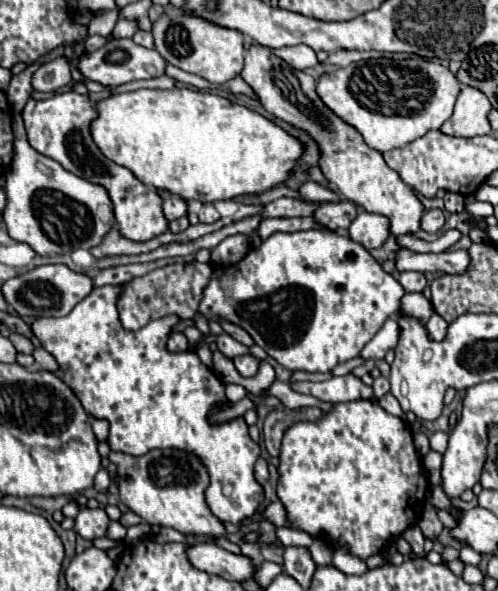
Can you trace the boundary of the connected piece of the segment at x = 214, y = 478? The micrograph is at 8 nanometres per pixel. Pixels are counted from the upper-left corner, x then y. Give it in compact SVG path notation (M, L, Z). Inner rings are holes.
M105 285L105 287L95 287L93 289L93 293L89 293L89 297L85 297L81 303L77 303L75 305L75 309L69 313L69 315L65 315L65 317L39 317L39 319L35 319L33 323L31 323L31 329L33 329L33 335L39 339L39 343L41 343L41 347L45 349L45 351L49 351L53 357L55 357L55 361L59 363L59 369L55 371L55 375L65 383L65 385L69 385L71 389L73 389L73 393L77 395L77 399L81 401L81 405L85 407L85 411L91 415L91 417L95 417L95 419L105 419L107 423L109 423L109 447L111 447L111 451L123 451L123 453L129 453L129 455L145 455L145 453L149 453L151 449L179 449L179 451L187 451L187 453L191 453L191 455L195 455L197 459L201 459L201 463L207 467L207 473L209 473L209 487L205 489L205 499L207 499L207 505L209 505L209 509L211 509L211 513L217 517L217 519L221 519L221 521L229 521L229 523L235 523L235 525L239 525L245 517L251 517L257 509L259 509L259 503L263 501L263 489L261 489L261 485L255 481L255 477L253 477L253 465L255 465L255 461L259 459L259 445L249 437L249 427L247 427L247 423L245 423L245 419L243 417L235 417L235 419L231 419L231 421L223 421L223 423L211 423L209 421L209 413L211 413L211 409L215 407L215 405L225 405L225 403L229 403L227 401L227 395L225 395L225 385L223 385L223 381L207 367L207 365L203 365L201 363L201 359L197 357L197 353L189 353L189 351L185 351L185 353L171 353L171 351L167 351L167 339L169 339L169 335L171 335L171 331L173 331L173 327L179 323L179 317L171 317L171 315L167 315L167 317L161 317L161 319L157 319L157 321L149 321L149 325L145 325L143 329L139 329L139 331L125 331L125 329L121 329L121 323L117 321L117 307L115 307L115 301L117 301L117 287L111 287L111 285ZM225 485L231 485L233 487L233 491L231 491L231 497L225 497L223 495L223 487Z

